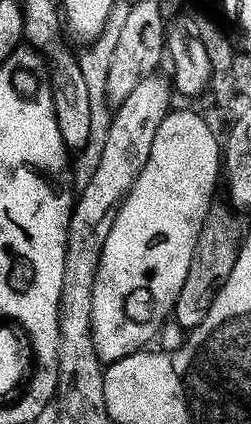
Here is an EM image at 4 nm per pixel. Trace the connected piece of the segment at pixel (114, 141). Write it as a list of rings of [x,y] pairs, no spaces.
[[[161,73],[148,74],[129,93],[128,98],[113,111],[110,127],[102,138],[102,151],[98,163],[90,174],[90,183],[77,195],[74,209],[70,211],[70,227],[66,238],[98,238],[98,246],[104,248],[108,232],[114,223],[114,213],[134,186],[138,173],[150,155],[152,140],[171,109],[170,94],[172,82],[169,77],[161,78]]]

